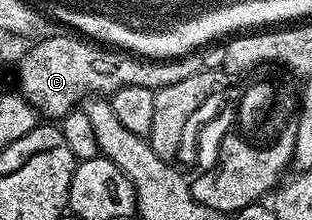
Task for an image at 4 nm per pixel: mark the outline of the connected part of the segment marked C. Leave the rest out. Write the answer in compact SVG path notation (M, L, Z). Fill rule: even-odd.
M64 33L35 41L18 66L17 89L46 120L61 120L69 110L91 96L109 96L120 88L133 86L153 91L168 88L168 84L180 83L200 72L223 69L226 64L226 48L222 44L200 47L182 58L150 59Z

